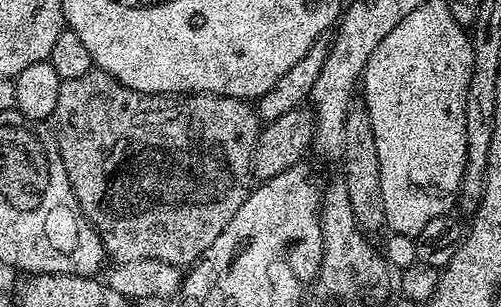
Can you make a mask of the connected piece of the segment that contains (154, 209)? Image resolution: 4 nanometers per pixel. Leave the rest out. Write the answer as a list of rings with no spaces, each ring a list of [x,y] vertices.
[[[91,68],[88,74],[83,74],[81,78],[68,78],[63,80],[60,86],[60,95],[56,101],[56,110],[51,114],[49,123],[52,125],[54,141],[60,150],[60,158],[64,162],[64,170],[68,174],[68,182],[72,186],[72,190],[76,194],[76,202],[80,206],[80,210],[87,218],[90,224],[98,231],[98,237],[101,238],[102,244],[106,247],[107,257],[111,261],[117,262],[119,265],[130,262],[137,262],[140,259],[158,259],[160,262],[175,264],[177,266],[190,266],[195,263],[206,251],[208,246],[212,246],[212,242],[216,242],[216,238],[220,238],[220,230],[224,230],[224,226],[228,226],[228,222],[232,222],[236,210],[240,210],[240,206],[244,206],[244,202],[248,199],[252,191],[252,169],[254,167],[254,147],[258,141],[258,133],[260,131],[260,121],[258,118],[257,107],[249,100],[241,100],[240,98],[232,98],[231,96],[212,96],[209,94],[155,94],[152,92],[137,92],[128,86],[124,86],[116,78],[112,78],[112,74],[103,72],[101,68]]]

